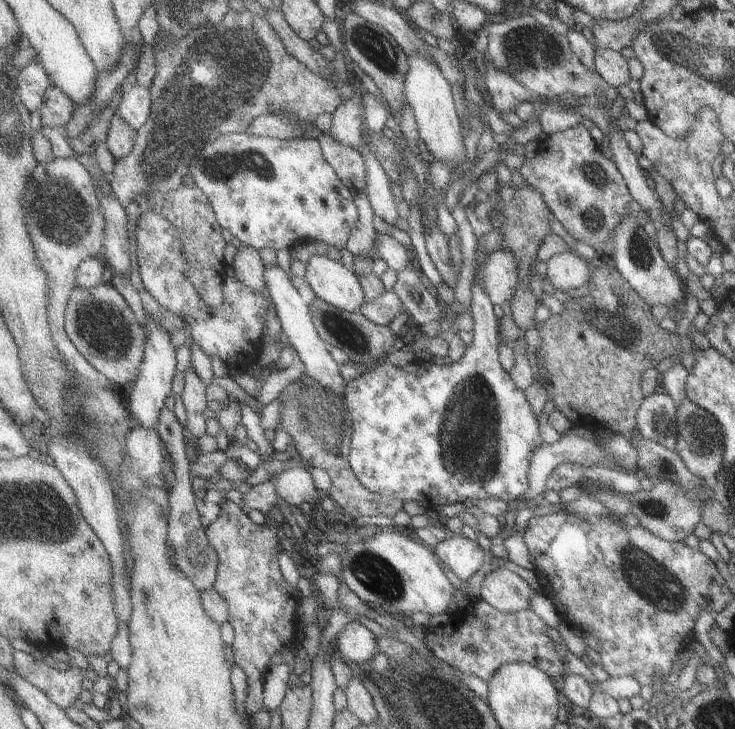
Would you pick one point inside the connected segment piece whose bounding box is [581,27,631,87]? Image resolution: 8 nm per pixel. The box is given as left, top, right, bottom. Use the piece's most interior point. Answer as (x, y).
(612, 67)

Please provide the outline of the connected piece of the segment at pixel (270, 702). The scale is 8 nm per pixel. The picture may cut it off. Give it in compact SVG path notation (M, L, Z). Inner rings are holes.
M286 662L270 668L265 680L264 696L265 707L269 711L281 708L286 700L288 690L292 687L290 676L292 676L292 666Z

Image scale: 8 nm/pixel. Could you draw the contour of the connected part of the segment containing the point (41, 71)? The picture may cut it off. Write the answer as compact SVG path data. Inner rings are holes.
M33 60L21 70L20 94L31 112L39 111L46 100L46 93L53 85L44 63Z

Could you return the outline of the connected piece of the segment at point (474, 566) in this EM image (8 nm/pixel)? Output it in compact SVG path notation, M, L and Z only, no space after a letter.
M456 534L434 549L444 566L463 581L468 581L487 560L482 546L464 534Z

